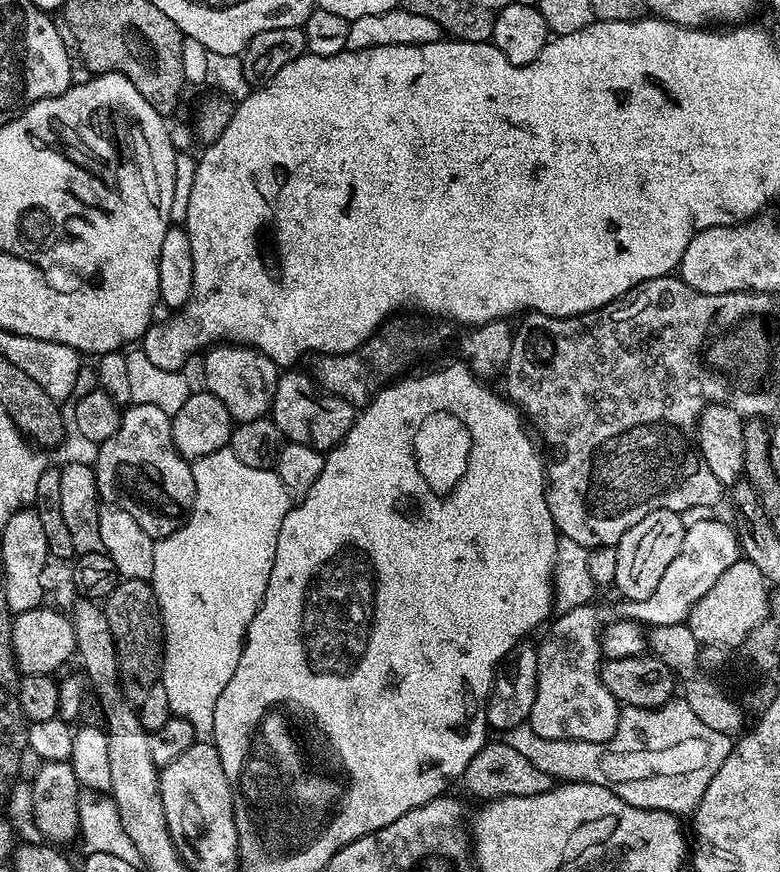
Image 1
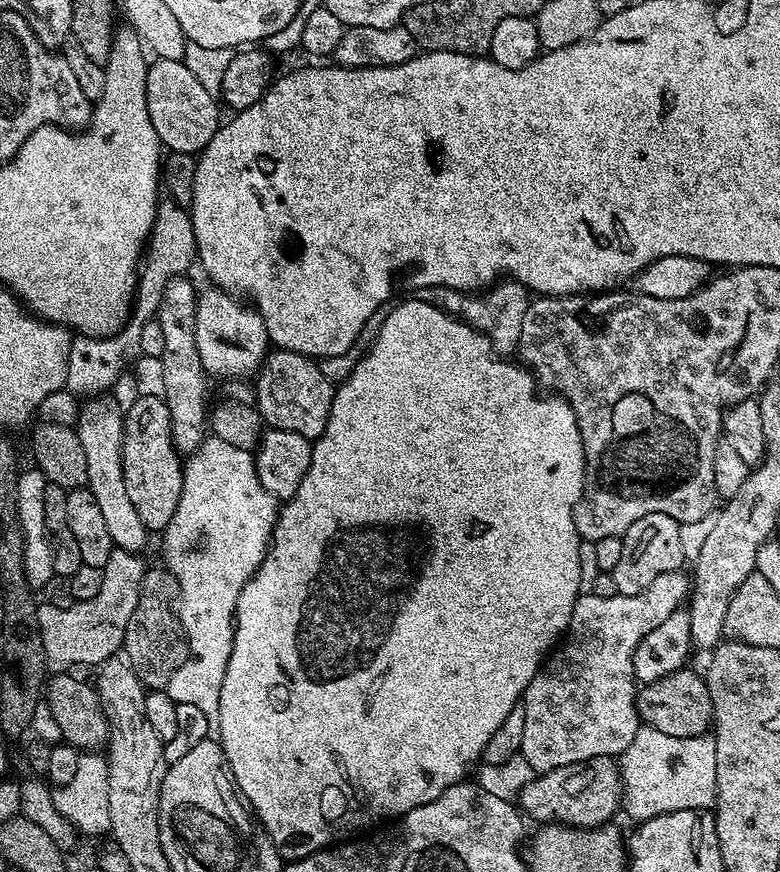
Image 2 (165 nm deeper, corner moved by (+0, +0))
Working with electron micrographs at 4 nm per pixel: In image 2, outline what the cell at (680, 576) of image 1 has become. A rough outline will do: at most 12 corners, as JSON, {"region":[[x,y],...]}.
{"region":[[662,574],[582,594],[524,691],[533,773],[616,758],[642,726],[634,654],[685,607]]}

